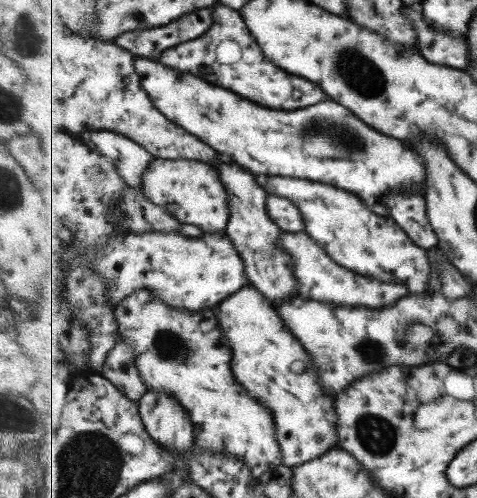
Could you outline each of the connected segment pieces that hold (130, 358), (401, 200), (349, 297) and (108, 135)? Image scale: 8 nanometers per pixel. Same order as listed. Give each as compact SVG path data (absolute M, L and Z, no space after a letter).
M118 337L117 344L109 358L105 359L105 367L100 374L108 377L130 400L139 403L147 394L147 385L137 367L135 347L125 337Z
M393 194L384 204L391 206L390 216L405 229L413 242L421 248L434 248L439 244L439 238L431 225L427 214L427 202L423 196L403 196Z
M289 232L281 235L281 244L293 257L297 287L300 288L301 297L341 306L367 306L367 308L389 307L399 302L403 296L409 294L409 288L403 284L389 284L381 280L373 280L369 276L361 276L344 265L337 264L328 253L325 252L317 240L310 237L307 232Z
M89 130L78 137L92 149L111 157L128 185L137 190L144 188L143 174L155 158L143 146L130 137L109 130Z

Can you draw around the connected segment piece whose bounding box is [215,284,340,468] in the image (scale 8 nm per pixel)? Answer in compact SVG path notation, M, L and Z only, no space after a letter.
M252 284L241 288L236 295L229 296L215 307L220 317L221 329L225 341L233 347L233 372L237 379L257 400L273 412L277 423L277 439L284 452L284 466L297 468L327 454L333 448L339 448L338 424L340 418L336 410L336 398L323 383L317 368L313 365L304 344L293 334L288 324L281 319L277 308L273 306L260 289Z

